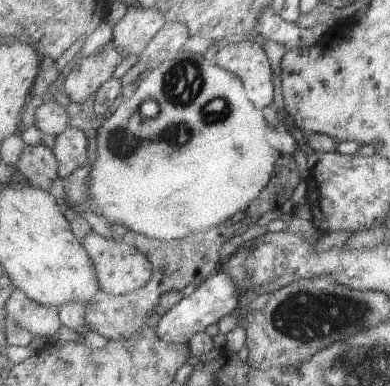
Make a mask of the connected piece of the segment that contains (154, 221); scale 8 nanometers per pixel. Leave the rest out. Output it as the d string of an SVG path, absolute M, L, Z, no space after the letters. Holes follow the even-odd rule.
M180 50L175 58L149 72L132 97L124 99L98 129L89 163L90 205L112 225L119 224L146 237L171 242L189 233L228 224L230 217L258 201L272 179L278 151L268 139L271 131L268 121L260 107L251 102L243 81L236 74L200 53L186 50ZM176 127L178 145L164 139L164 135L168 131L174 133Z

